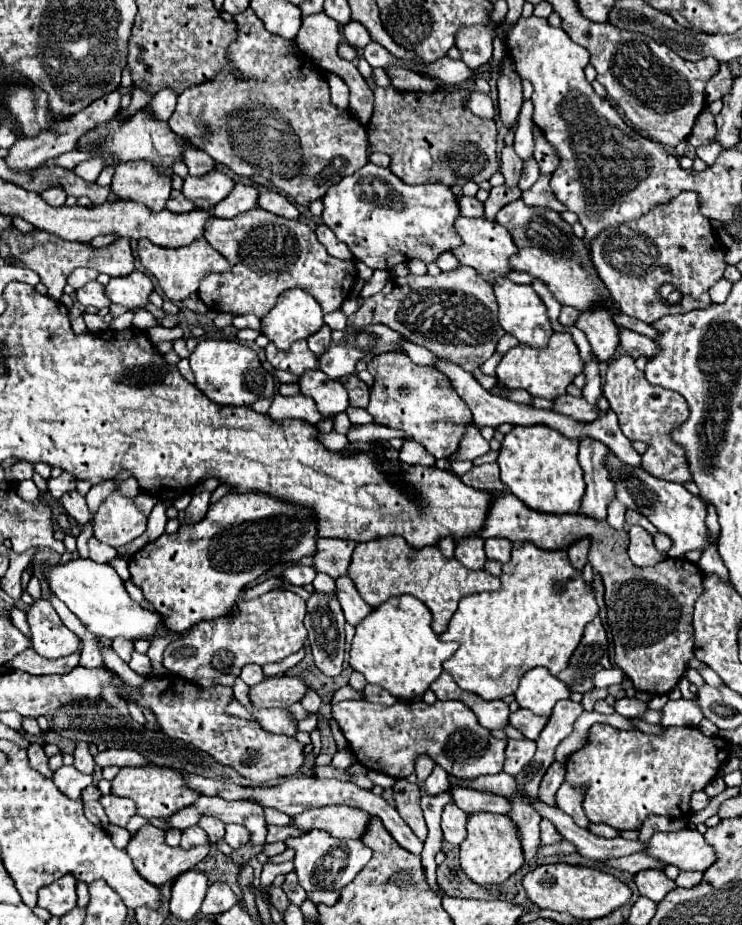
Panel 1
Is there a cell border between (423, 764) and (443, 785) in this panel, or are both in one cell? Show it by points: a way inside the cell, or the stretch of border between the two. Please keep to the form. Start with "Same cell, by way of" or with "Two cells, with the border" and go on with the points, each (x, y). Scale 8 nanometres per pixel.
Two cells, with the border (423, 783), (430, 776), (432, 769), (435, 767), (435, 764)

